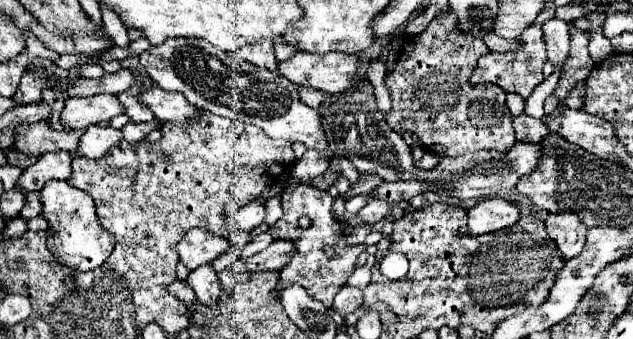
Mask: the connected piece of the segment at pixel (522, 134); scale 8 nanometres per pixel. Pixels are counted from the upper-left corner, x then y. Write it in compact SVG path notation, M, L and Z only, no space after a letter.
M526 113L512 117L512 125L514 125L514 131L516 131L516 139L522 141L522 143L538 143L548 133L542 119L534 119Z

